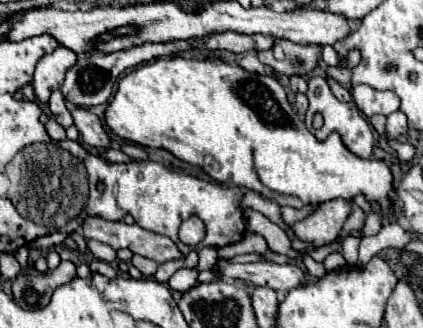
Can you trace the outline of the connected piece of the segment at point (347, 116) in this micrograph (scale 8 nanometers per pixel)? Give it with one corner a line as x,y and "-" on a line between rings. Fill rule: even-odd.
311,78
311,80
309,80
307,98
309,98
309,110
307,110
307,114
305,114
305,124
307,124
309,130
315,134
317,140
323,142
331,132
337,132
337,134
341,136
343,144
347,146
347,150
351,150
355,156
359,156
359,158
371,158
371,156
373,156
373,134
371,134
371,126
369,126
369,122
359,114
359,110
357,110
357,106
355,106
353,102
339,102
339,100
333,96
333,92
331,92
331,88
329,88
329,84
327,84
325,78
-
315,112
321,112
323,118
325,118
325,124
323,124
323,128
319,128
319,130
311,128
311,118
313,118

